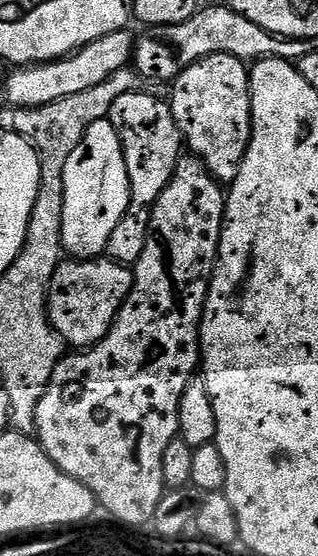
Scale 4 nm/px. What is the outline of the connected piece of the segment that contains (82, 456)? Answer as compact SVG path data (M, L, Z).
M195 155L180 156L179 162L175 164L175 174L171 176L171 182L165 187L165 191L161 191L154 198L154 201L155 206L150 206L149 209L147 222L149 236L145 243L145 251L141 251L141 259L133 267L135 282L131 288L131 294L124 299L123 306L119 308L119 313L103 341L98 341L90 349L72 352L57 363L49 387L45 391L41 403L37 403L37 415L35 416L35 433L45 455L49 455L49 459L62 473L82 483L95 497L101 509L112 513L119 520L116 522L123 527L150 526L155 520L155 512L165 492L161 459L165 455L165 447L169 447L169 443L176 440L179 432L181 395L188 383L196 376L201 365L199 327L203 323L203 306L207 304L207 292L211 290L211 277L215 273L219 259L219 237L223 234L223 213L227 209L224 186L211 176L210 169Z

